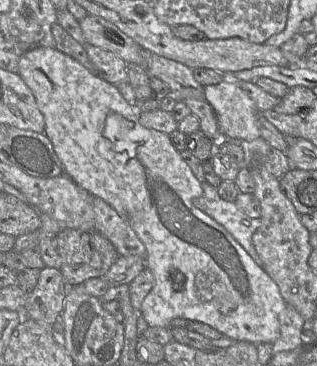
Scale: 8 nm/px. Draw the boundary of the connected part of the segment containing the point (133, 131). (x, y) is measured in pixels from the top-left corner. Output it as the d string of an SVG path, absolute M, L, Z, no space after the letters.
M38 47L25 52L19 60L18 74L31 90L37 106L44 116L44 133L51 141L54 151L58 156L64 174L69 176L79 187L107 202L115 211L125 219L134 230L146 248L146 267L150 269L155 278L154 287L142 302L139 314L151 327L168 327L174 318L185 318L192 321L205 323L225 336L235 341L249 341L258 343L274 343L280 336L279 314L287 306L278 285L259 266L234 237L212 217L194 206L193 200L202 196L203 190L190 167L181 158L179 152L173 147L169 136L163 132L148 129L139 122L140 110L131 106L120 94L117 87L99 76L92 75L84 66L72 57L58 51L56 48Z

